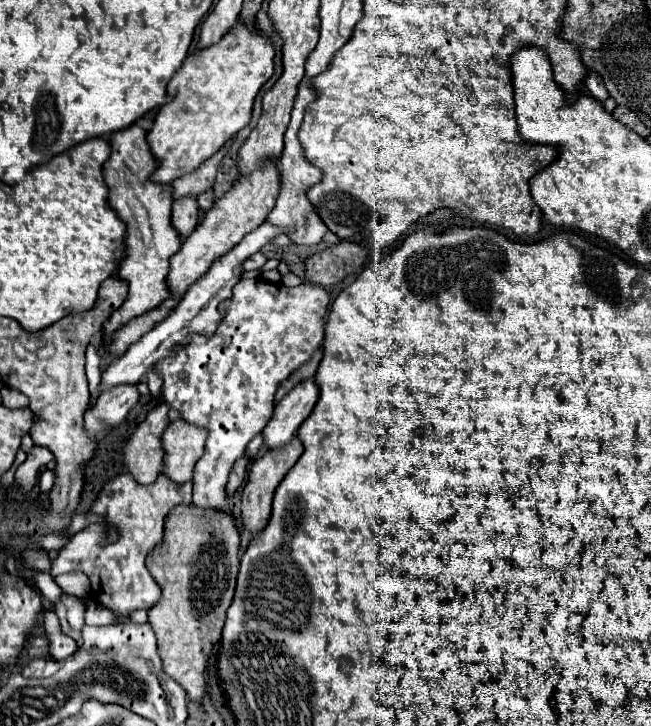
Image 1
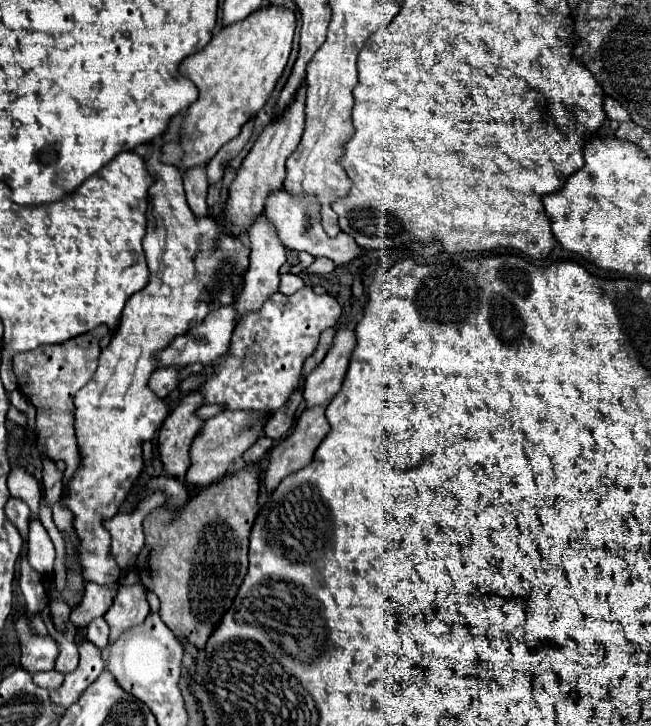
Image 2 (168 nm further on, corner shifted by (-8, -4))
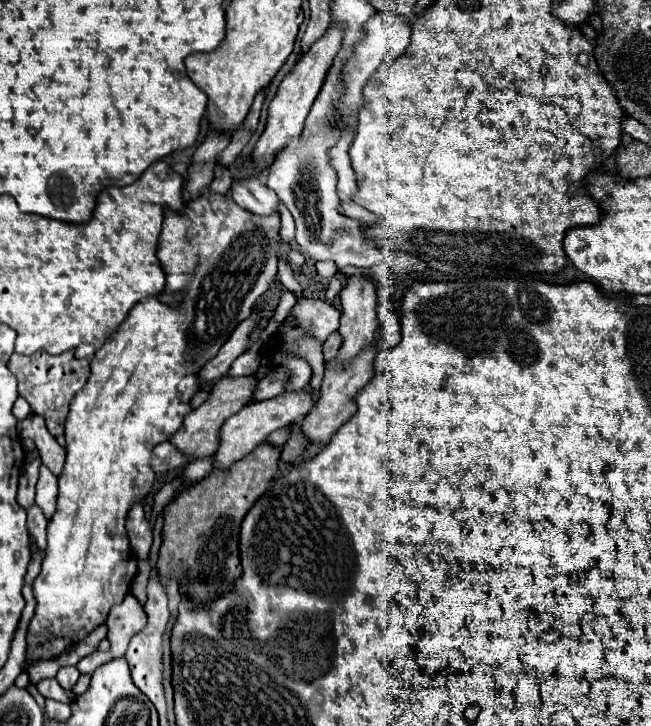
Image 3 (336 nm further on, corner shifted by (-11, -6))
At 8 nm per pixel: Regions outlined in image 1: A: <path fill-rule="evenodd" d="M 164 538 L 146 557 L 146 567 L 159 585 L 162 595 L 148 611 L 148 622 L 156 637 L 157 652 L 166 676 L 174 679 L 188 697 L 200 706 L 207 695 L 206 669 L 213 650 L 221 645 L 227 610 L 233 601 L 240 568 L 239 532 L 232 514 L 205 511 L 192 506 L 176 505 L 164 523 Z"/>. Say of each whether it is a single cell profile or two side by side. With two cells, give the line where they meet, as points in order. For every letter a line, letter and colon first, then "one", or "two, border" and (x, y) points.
A: one

